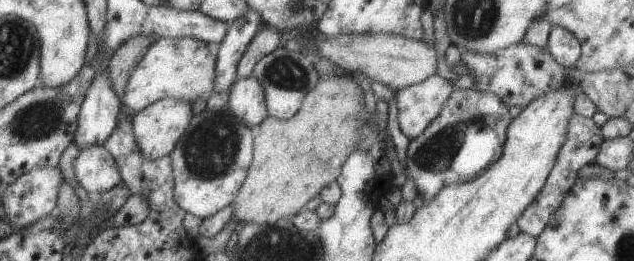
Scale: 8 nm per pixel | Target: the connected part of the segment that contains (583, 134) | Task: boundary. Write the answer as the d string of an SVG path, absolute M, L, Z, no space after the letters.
M575 113L570 116L566 139L556 154L556 159L550 169L550 173L546 176L540 191L534 195L532 203L526 205L526 209L518 215L518 219L515 221L519 227L519 231L536 237L544 229L544 225L546 225L546 221L548 221L550 215L562 203L566 191L574 185L574 181L578 177L578 170L585 165L594 163L595 155L598 153L598 145L602 143L602 140L603 137L600 135L600 127L594 123L592 118Z

